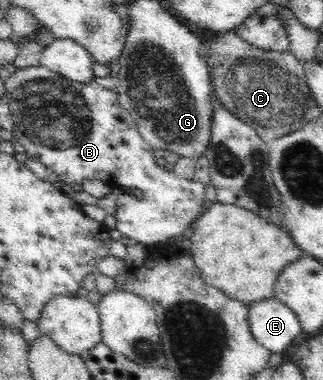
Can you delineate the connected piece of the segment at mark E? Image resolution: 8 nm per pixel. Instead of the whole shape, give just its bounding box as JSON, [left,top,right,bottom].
[247,298,302,355]

